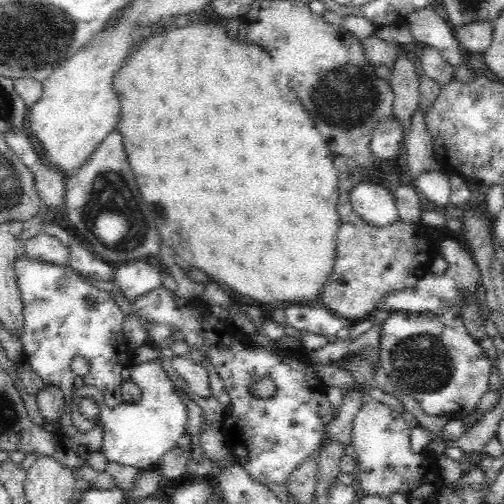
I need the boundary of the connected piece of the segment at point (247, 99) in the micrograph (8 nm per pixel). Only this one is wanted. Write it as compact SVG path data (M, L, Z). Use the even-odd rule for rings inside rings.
M196 18L184 28L170 28L162 34L148 36L136 52L126 60L124 68L116 72L114 86L120 94L120 106L122 106L122 120L120 130L124 132L124 144L130 156L130 166L136 174L138 188L142 192L144 202L152 208L154 220L158 226L158 232L162 236L164 246L168 246L174 256L180 256L186 264L202 270L210 282L216 280L218 284L230 288L232 292L262 302L262 304L312 304L318 302L324 284L330 280L334 262L336 262L336 244L338 244L338 232L342 228L340 220L340 208L338 208L338 192L340 192L340 168L334 166L336 156L330 152L328 144L324 142L324 136L316 130L310 114L298 100L298 96L290 90L282 92L280 80L278 80L278 68L270 60L272 56L264 52L260 46L244 44L238 38L230 38L224 26L216 26L210 22L198 24Z

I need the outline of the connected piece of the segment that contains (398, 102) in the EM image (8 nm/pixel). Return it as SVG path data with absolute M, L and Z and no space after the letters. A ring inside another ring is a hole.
M406 56L398 58L392 74L390 74L390 86L394 90L394 116L398 120L402 120L402 124L406 124L406 128L410 126L410 118L412 112L416 110L416 106L420 106L420 80L422 76L418 76L416 66L406 60Z

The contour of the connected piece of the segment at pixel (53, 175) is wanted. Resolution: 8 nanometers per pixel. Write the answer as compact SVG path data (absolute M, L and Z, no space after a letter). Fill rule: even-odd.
M44 160L40 164L40 170L36 172L36 188L40 192L42 204L46 206L58 206L64 204L62 200L66 198L66 174L58 168L48 166Z

